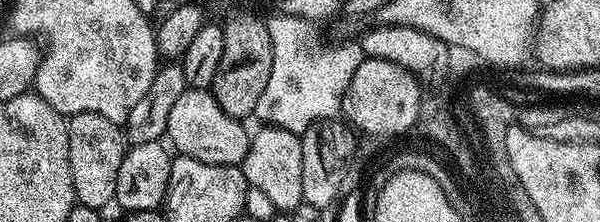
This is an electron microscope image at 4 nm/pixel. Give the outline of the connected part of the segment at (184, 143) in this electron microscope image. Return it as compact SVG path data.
M188 87L173 105L165 136L170 147L178 155L217 166L229 166L230 164L239 166L242 165L245 154L249 150L252 137L252 133L247 132L243 124L246 123L240 117L225 114L217 98L208 89Z

